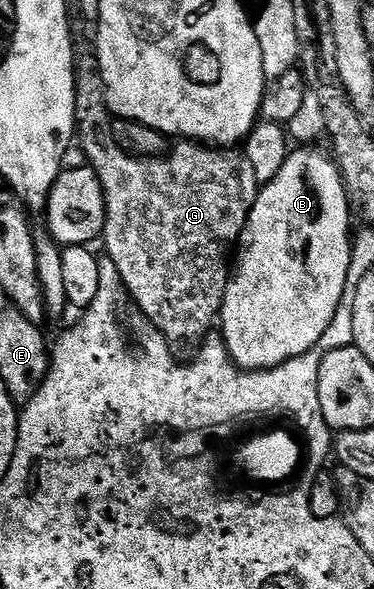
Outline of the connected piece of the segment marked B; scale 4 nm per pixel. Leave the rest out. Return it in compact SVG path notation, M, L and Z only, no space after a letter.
M298 148L298 151L295 149L290 152L275 178L259 189L258 199L250 210L250 219L242 229L240 245L236 250L236 268L230 271L230 280L226 284L220 311L220 326L222 322L220 337L225 342L230 358L236 363L239 370L249 370L251 372L270 370L274 366L280 366L288 360L299 358L301 354L306 354L308 351L315 349L318 341L322 338L322 333L325 332L328 324L333 320L334 313L338 311L338 305L344 301L345 294L342 293L346 289L348 290L346 277L350 271L350 248L352 245L350 216L352 217L352 209L346 198L346 189L342 184L342 175L339 174L337 165L327 155L326 158L318 151L318 148Z

